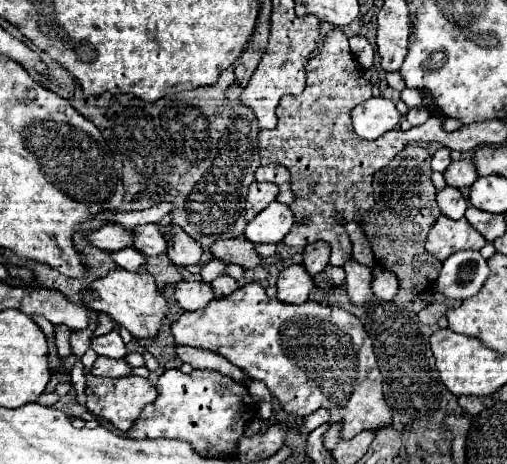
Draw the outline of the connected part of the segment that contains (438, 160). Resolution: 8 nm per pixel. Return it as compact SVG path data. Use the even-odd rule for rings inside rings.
M443 147L443 149L437 149L435 153L433 153L433 159L431 159L431 167L433 167L433 171L445 171L447 167L449 167L449 163L451 163L451 149L447 149L447 147Z

